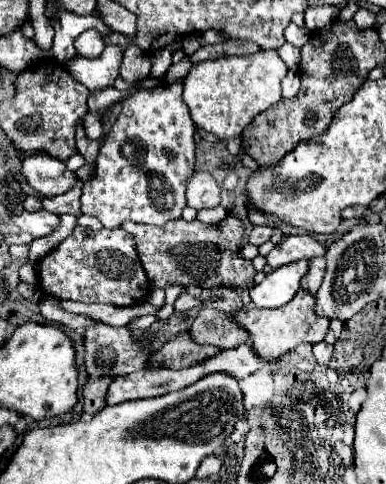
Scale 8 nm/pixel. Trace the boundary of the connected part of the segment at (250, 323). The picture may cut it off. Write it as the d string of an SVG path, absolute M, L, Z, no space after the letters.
M300 290L296 292L296 296L284 306L284 308L276 308L276 310L260 310L260 308L248 308L248 310L234 310L230 312L230 318L244 328L250 334L250 346L252 350L262 358L262 360L278 360L284 354L292 352L300 342L308 342L308 344L316 344L322 342L330 320L322 320L314 314L314 296Z

